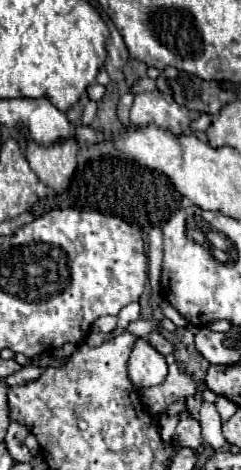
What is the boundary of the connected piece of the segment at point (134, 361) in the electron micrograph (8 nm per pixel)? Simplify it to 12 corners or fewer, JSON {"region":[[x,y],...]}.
{"region":[[147,339],[129,357],[129,379],[137,389],[165,381],[167,363]]}

